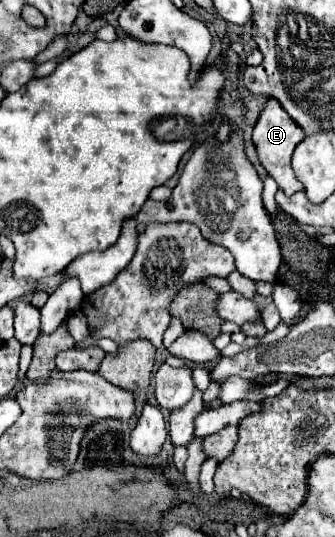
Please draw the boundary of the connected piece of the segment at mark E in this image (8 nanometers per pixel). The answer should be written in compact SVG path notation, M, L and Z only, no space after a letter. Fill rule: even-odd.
M269 98L269 102L265 104L255 128L253 128L253 146L257 150L259 162L261 166L267 170L267 174L277 182L279 190L283 190L287 196L295 194L301 190L301 184L297 182L293 170L291 170L291 154L297 148L297 144L305 138L303 130L289 118L289 114L285 114L285 110L281 108L281 104L275 98Z

